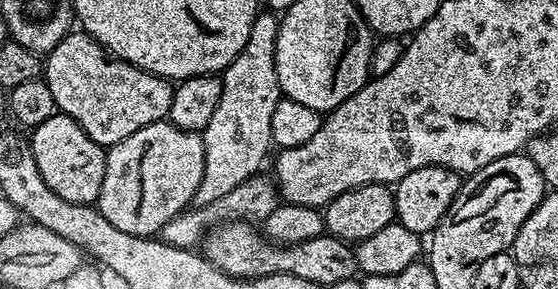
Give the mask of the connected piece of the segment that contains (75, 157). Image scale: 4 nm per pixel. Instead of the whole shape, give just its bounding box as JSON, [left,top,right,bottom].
[28,114,107,205]

